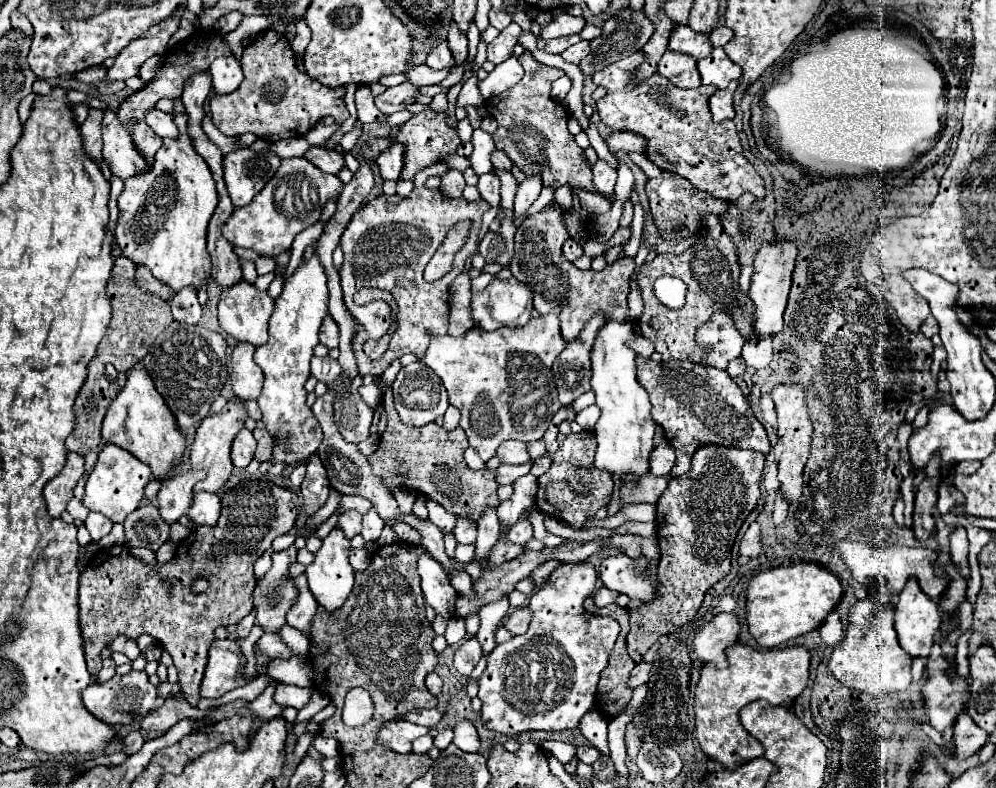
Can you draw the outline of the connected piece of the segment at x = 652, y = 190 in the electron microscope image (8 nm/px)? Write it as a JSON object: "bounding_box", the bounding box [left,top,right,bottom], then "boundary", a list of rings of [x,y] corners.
{"bounding_box":[645,171,727,241],"boundary":[[[663,171],[659,177],[649,179],[645,185],[647,197],[649,197],[649,207],[651,207],[651,217],[653,223],[657,225],[659,235],[669,241],[669,239],[687,239],[693,237],[701,229],[701,221],[707,213],[723,215],[727,211],[727,201],[717,199],[705,191],[697,191],[689,181],[685,181],[679,175]]]}

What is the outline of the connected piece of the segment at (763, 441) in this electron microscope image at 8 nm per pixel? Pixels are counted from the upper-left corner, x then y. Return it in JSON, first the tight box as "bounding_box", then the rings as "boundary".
{"bounding_box":[637,357,771,477],"boundary":[[[637,357],[637,381],[649,393],[651,415],[655,423],[663,427],[667,443],[675,449],[677,461],[671,469],[673,477],[687,473],[691,469],[691,457],[707,443],[735,449],[753,449],[767,457],[771,449],[767,433],[755,419],[749,401],[745,409],[745,395],[725,371],[707,365],[695,365],[691,361],[657,363]]]}

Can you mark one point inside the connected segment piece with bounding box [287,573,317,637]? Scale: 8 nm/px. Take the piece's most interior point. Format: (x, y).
(301, 614)

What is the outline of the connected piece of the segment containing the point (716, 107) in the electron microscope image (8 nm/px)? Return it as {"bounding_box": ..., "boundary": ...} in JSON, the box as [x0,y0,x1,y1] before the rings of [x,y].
{"bounding_box":[709,81,739,123],"boundary":[[[733,81],[733,83],[729,83],[729,87],[719,89],[711,97],[709,107],[711,107],[711,113],[713,113],[713,121],[715,123],[721,123],[723,119],[733,119],[735,117],[735,111],[733,111],[733,93],[735,93],[737,87],[739,87],[739,83]]]}

